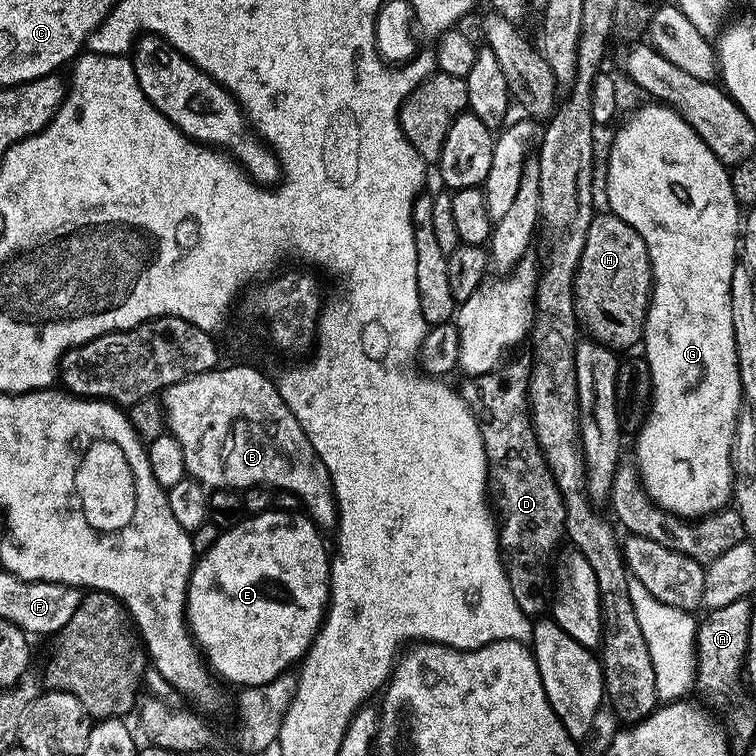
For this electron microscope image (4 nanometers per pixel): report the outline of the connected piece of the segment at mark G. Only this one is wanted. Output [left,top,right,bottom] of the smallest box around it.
[608,102,742,518]

